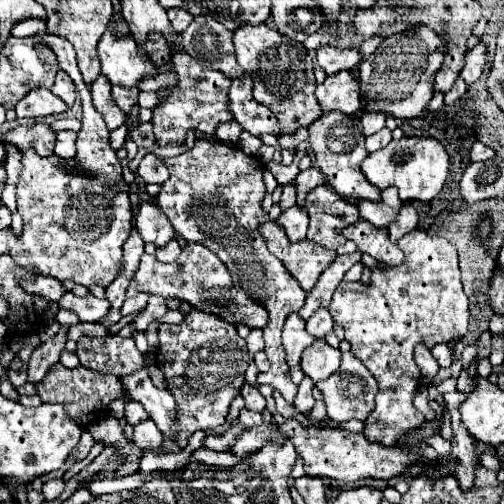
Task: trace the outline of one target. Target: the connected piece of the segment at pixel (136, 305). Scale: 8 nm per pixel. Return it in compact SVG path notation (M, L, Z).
M137 293L135 297L129 297L129 299L123 303L123 307L121 307L121 315L139 313L141 309L145 309L147 299L149 299L149 295L145 295L145 293Z

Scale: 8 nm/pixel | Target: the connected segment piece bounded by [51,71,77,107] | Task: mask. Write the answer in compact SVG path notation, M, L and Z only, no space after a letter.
M59 71L57 73L57 79L55 79L55 85L51 89L59 99L63 99L69 107L73 105L73 101L77 99L77 93L75 93L75 85L73 81L69 79L69 75L65 71Z

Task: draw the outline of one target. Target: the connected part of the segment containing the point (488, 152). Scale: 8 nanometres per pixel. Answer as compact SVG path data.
M479 141L471 147L471 161L487 161L487 159L491 159L493 155L495 155L495 151L493 151L491 147L479 143Z

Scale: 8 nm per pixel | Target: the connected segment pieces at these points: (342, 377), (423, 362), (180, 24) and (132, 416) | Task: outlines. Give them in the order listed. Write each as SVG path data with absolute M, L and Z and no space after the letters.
M343 353L339 371L333 373L329 379L319 381L317 389L323 395L327 415L335 423L345 423L345 421L351 421L351 419L365 421L369 417L369 413L373 411L373 407L375 407L375 395L379 391L375 377L369 373L369 369L353 353Z
M417 345L417 349L415 349L415 361L417 361L417 367L421 369L421 375L427 381L431 381L437 375L439 365L437 365L435 357L431 355L431 351L425 345Z
M181 7L169 9L167 15L169 15L169 21L171 21L175 33L183 33L187 29L187 25L193 21L193 15L187 9L181 9Z
M129 401L129 403L125 403L125 419L127 419L129 425L137 425L137 423L145 421L147 417L149 417L147 411L145 411L143 405L139 405L137 401Z

